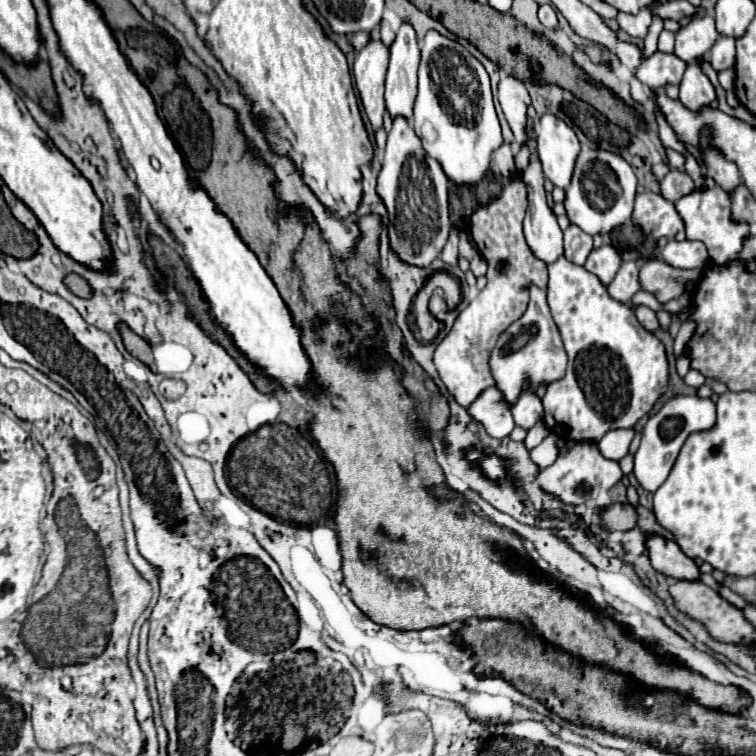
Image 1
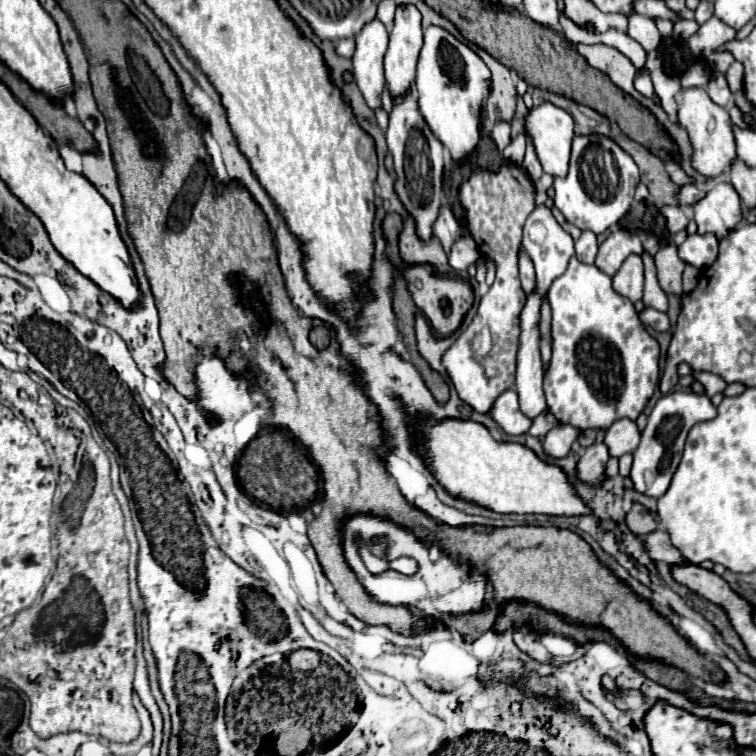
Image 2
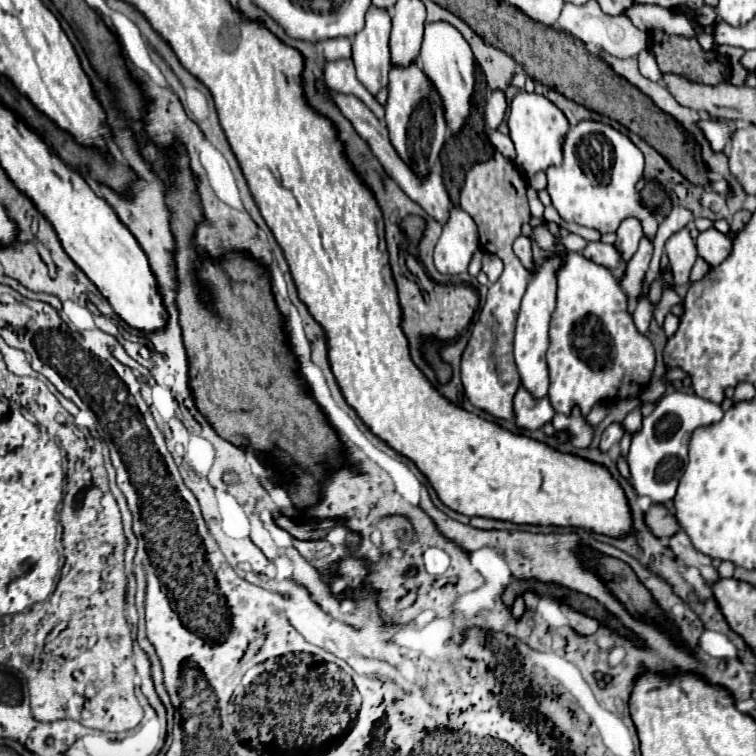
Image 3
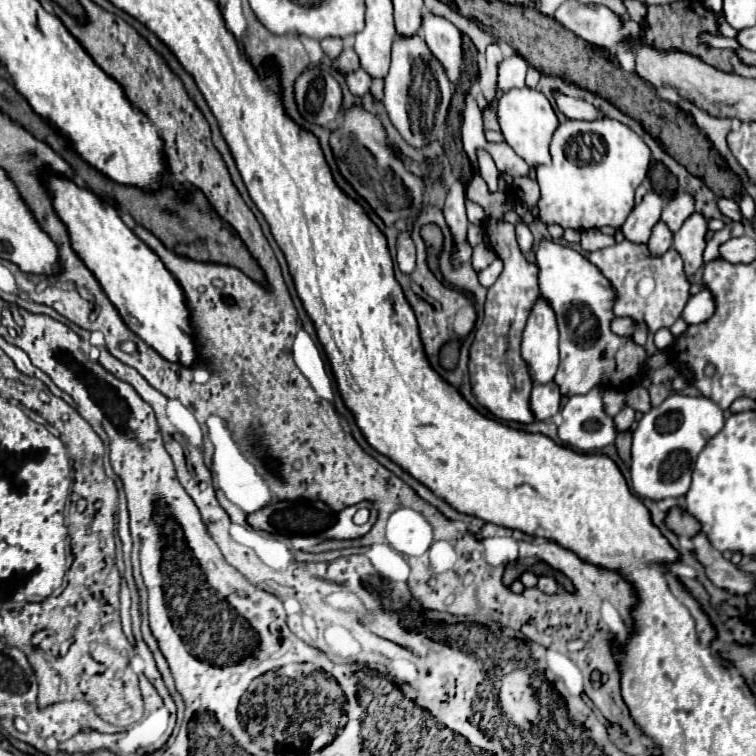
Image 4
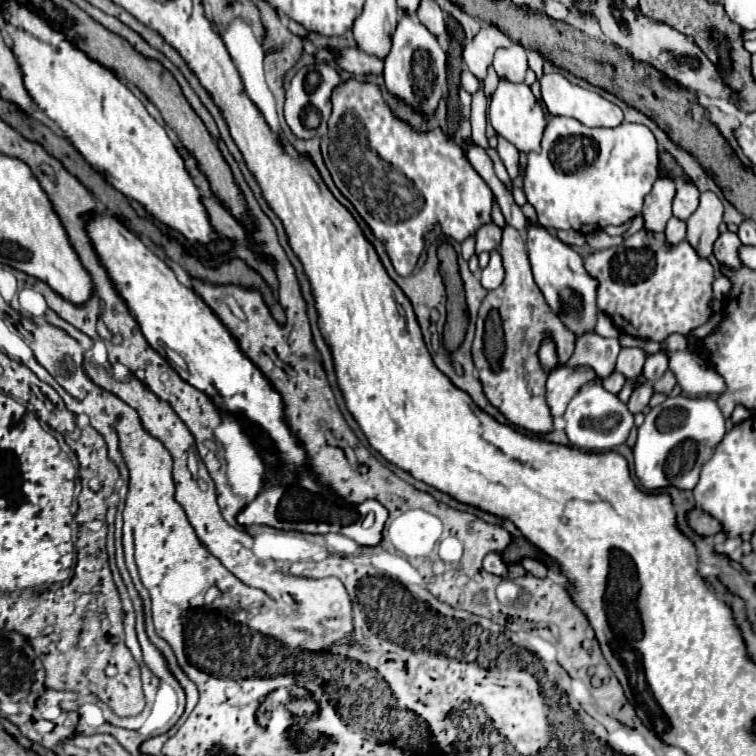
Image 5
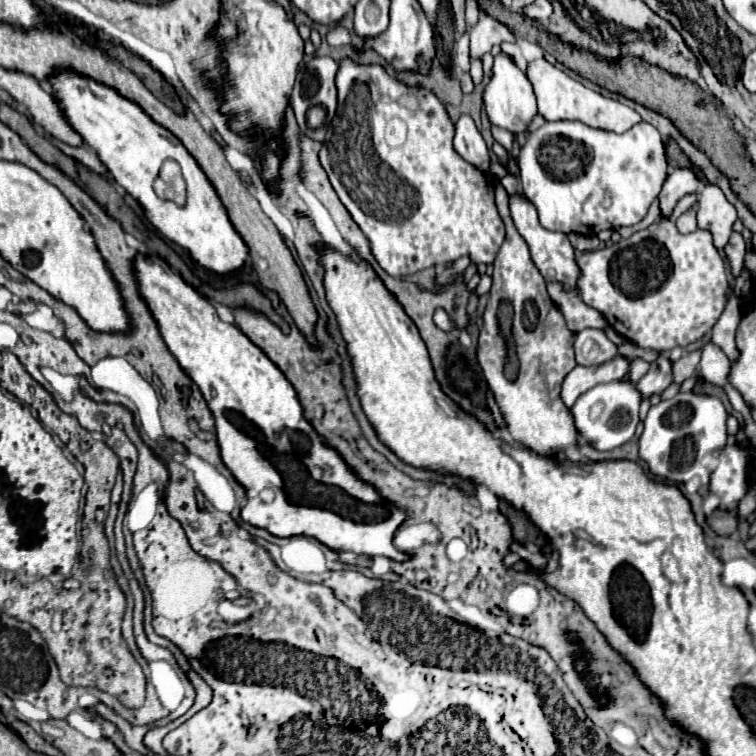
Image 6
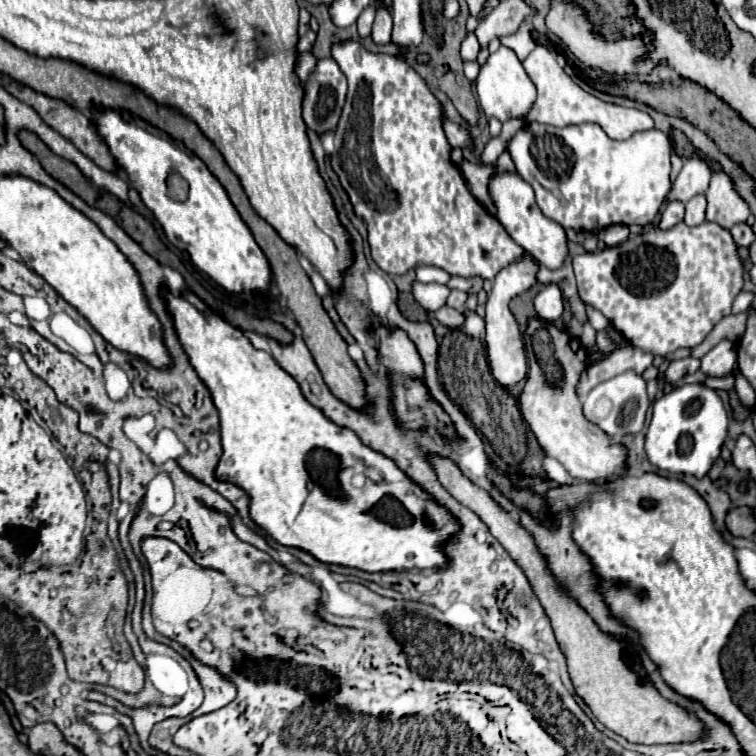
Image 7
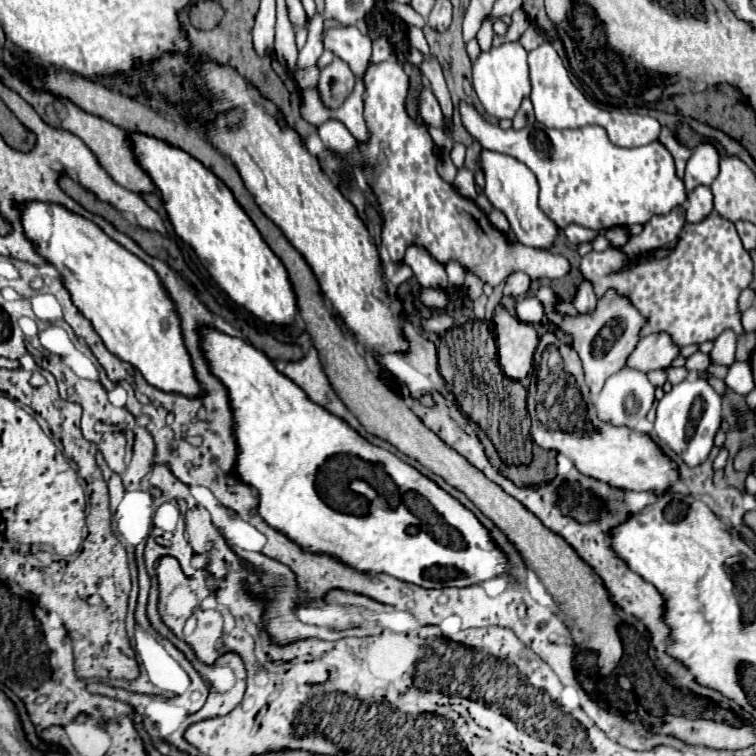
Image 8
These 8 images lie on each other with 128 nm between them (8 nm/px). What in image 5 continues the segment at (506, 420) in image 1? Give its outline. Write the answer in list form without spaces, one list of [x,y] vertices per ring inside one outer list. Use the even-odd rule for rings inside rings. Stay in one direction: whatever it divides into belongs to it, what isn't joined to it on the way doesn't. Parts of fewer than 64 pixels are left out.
[[[562,366],[546,380],[546,404],[552,416],[562,416],[568,400],[590,380],[596,380],[592,368],[568,368]]]

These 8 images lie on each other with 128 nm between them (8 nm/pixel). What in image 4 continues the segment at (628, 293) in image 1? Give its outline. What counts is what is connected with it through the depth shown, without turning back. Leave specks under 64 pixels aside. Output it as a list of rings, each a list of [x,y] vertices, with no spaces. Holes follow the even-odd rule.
[[[658,222],[652,228],[650,240],[648,240],[648,252],[650,256],[662,256],[672,246],[672,232],[668,232],[668,226],[664,222]],[[626,316],[616,318],[616,320],[612,322],[612,330],[614,330],[616,334],[620,334],[620,336],[630,336],[630,334],[634,332],[634,320],[632,320],[632,318],[626,318]]]

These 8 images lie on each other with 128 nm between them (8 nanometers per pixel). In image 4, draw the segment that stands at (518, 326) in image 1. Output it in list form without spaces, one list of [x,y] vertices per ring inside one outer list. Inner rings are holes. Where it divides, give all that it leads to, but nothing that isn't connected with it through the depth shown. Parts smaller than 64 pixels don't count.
[[[522,222],[516,226],[516,240],[518,240],[518,246],[520,246],[520,252],[522,254],[528,254],[534,246],[534,238],[532,238],[532,232],[528,230],[528,226]]]

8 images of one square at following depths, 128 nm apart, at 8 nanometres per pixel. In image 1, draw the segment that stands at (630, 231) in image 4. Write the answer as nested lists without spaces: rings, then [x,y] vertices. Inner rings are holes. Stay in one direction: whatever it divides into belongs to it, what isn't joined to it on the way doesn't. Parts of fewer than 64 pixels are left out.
[[[608,244],[608,246],[602,246],[598,250],[592,250],[588,260],[584,262],[584,268],[588,272],[592,272],[594,276],[598,276],[598,280],[604,286],[608,286],[614,280],[616,272],[618,272],[620,260],[622,260],[622,254]]]

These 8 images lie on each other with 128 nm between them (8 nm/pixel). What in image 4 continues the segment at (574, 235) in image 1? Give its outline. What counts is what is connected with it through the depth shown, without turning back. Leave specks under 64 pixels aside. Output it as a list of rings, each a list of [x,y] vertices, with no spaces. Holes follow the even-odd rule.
[[[624,240],[620,244],[600,248],[588,254],[588,260],[598,266],[598,270],[612,282],[612,286],[618,290],[618,300],[614,304],[616,316],[630,316],[634,322],[646,322],[650,332],[656,332],[658,328],[666,326],[670,328],[676,318],[680,318],[682,308],[688,302],[690,282],[684,278],[682,260],[676,250],[668,250],[664,256],[650,258],[646,244],[632,244],[630,240]],[[650,280],[652,290],[642,290],[642,282]]]

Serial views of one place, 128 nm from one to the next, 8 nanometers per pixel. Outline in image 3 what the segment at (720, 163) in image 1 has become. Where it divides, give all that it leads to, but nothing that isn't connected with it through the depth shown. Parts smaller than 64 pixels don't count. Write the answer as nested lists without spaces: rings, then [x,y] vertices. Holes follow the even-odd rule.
[[[702,114],[702,118],[696,122],[696,126],[700,130],[704,130],[706,140],[710,142],[712,152],[722,152],[730,140],[730,136],[736,130],[736,124],[732,120],[722,120],[722,118],[714,118],[708,114]]]

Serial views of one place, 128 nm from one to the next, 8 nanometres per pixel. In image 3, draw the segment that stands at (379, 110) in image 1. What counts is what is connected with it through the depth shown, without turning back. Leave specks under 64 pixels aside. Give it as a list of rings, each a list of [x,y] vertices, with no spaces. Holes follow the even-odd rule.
[[[370,8],[366,14],[366,26],[352,40],[352,60],[358,80],[366,90],[376,96],[382,86],[388,84],[390,72],[390,14],[380,8]]]

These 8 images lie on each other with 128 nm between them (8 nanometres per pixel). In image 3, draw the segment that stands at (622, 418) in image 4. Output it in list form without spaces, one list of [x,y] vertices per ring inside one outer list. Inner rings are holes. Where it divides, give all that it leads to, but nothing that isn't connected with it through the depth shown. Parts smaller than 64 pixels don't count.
[[[610,424],[604,434],[602,434],[602,440],[600,440],[600,452],[608,452],[614,444],[618,444],[624,436],[624,430],[620,424]]]

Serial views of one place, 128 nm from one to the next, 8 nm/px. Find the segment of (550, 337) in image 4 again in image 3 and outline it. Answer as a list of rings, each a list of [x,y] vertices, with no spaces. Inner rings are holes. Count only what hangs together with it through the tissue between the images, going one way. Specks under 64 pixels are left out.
[[[542,222],[538,226],[524,224],[522,228],[524,236],[528,236],[536,246],[550,256],[544,260],[544,264],[538,268],[534,278],[530,280],[526,294],[522,298],[522,306],[518,312],[516,322],[516,338],[514,338],[514,358],[520,374],[522,386],[532,394],[532,398],[540,400],[548,394],[548,366],[546,366],[546,350],[548,350],[548,328],[550,328],[550,316],[552,308],[556,306],[556,272],[564,266],[566,248],[556,240],[556,236],[550,232],[548,222]]]

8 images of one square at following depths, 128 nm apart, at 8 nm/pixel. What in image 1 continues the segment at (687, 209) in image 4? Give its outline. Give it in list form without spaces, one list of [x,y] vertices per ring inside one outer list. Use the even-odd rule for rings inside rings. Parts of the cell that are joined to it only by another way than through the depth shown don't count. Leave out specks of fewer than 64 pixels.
[[[654,192],[636,196],[632,222],[638,224],[640,230],[650,238],[672,240],[680,230],[684,230],[684,222],[680,220],[680,216],[676,216],[674,204]]]

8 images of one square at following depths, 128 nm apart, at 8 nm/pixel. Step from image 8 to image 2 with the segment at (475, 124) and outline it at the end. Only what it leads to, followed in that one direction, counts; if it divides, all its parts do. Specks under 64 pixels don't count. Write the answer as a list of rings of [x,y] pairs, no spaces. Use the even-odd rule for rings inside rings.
[[[576,136],[568,176],[564,180],[554,180],[554,204],[576,228],[588,228],[600,234],[620,222],[630,210],[638,182],[640,172],[636,162],[614,140],[606,140],[604,136]],[[644,252],[644,296],[642,296],[642,302],[650,308],[656,308],[660,312],[666,312],[668,310],[668,298],[664,294],[664,290],[656,284],[656,268],[652,264],[652,256],[648,256]]]

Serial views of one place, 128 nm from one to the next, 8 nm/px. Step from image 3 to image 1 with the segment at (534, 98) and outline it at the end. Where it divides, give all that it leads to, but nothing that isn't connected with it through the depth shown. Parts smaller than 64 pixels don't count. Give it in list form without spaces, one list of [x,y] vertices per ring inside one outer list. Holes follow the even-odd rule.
[[[544,114],[536,126],[538,154],[544,168],[544,176],[558,188],[568,188],[574,172],[576,158],[580,154],[580,142],[572,128],[556,116]]]

